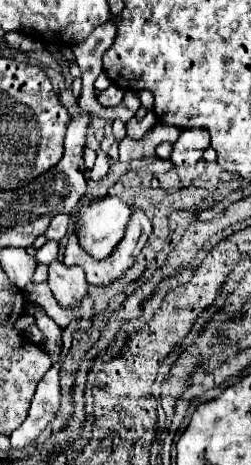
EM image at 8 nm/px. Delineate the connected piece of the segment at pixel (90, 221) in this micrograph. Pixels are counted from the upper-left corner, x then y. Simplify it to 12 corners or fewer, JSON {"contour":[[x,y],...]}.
{"contour":[[119,197],[83,199],[73,213],[81,247],[105,259],[131,209]]}

